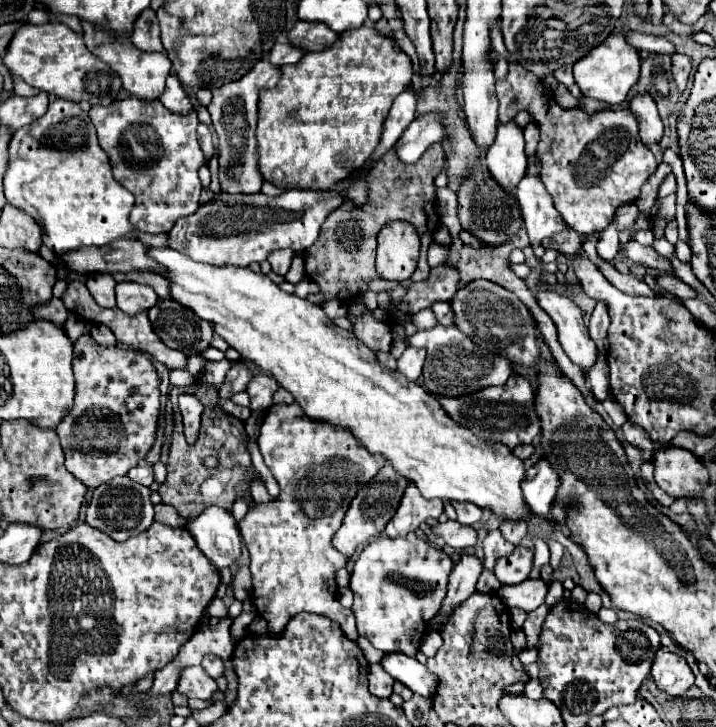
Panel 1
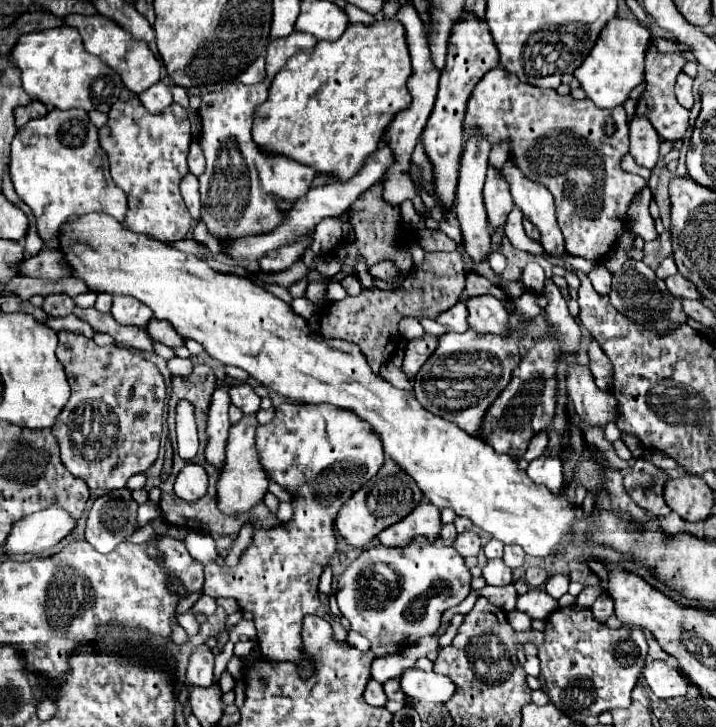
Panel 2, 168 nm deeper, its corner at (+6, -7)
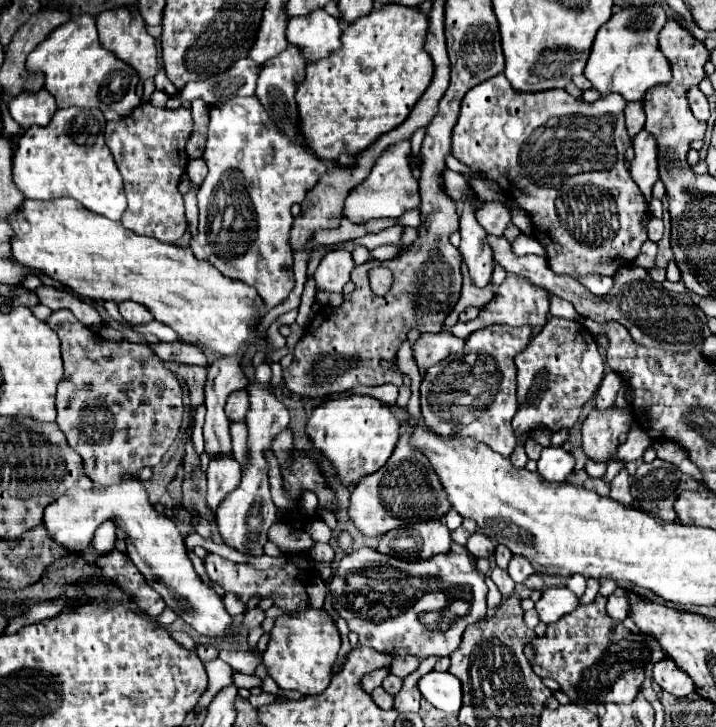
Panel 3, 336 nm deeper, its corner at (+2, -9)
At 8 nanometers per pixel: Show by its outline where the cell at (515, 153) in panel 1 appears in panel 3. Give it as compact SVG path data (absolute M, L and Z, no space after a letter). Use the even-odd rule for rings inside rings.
M499 201L483 205L479 211L475 211L475 217L479 219L479 225L491 235L503 235L503 229L511 223L509 209Z

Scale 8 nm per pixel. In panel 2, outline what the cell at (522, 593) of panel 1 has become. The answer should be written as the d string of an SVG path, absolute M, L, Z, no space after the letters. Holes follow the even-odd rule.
M533 587L517 597L517 609L527 613L531 619L547 619L549 613L557 609L557 601L551 599L543 587Z

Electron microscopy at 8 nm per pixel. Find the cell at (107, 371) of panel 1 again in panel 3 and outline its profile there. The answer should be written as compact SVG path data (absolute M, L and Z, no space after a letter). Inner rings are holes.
M53 311L45 321L61 339L63 379L57 385L57 425L65 433L69 445L81 455L85 473L95 485L115 485L119 473L139 473L143 467L153 467L161 461L169 445L175 441L183 421L183 389L175 373L141 343L107 341L93 329L85 327L71 311Z

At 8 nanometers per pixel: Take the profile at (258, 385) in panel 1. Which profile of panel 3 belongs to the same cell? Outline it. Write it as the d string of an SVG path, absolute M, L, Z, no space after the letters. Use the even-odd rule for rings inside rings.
M241 389L241 391L235 391L229 395L227 399L227 405L225 405L225 411L227 411L227 417L237 423L237 421L245 421L245 413L249 411L249 399L247 399L247 391Z

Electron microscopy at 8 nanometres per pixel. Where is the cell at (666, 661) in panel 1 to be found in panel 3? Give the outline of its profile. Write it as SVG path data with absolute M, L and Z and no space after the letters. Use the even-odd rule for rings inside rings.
M669 657L655 663L653 679L661 685L661 689L665 689L665 691L669 691L671 695L677 695L677 697L685 697L685 695L691 695L695 691L693 679L685 671L681 671L675 665L675 661L669 659Z

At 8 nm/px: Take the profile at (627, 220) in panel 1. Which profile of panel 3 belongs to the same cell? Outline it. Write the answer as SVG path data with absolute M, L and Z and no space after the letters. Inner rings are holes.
M647 240L641 247L641 253L635 259L635 265L639 265L644 268L650 268L655 265L657 255L657 244Z

